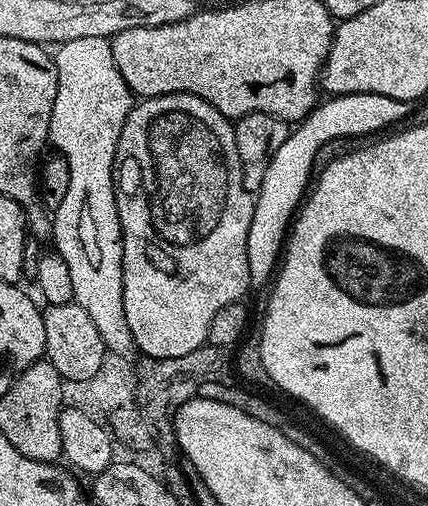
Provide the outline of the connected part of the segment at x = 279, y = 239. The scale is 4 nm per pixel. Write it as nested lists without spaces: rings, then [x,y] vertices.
[[[343,93],[330,96],[325,100],[322,100],[305,116],[305,120],[290,132],[289,138],[283,143],[283,147],[279,147],[279,151],[275,151],[275,159],[271,159],[271,164],[267,166],[267,175],[263,175],[263,187],[255,194],[251,231],[247,231],[247,267],[249,268],[250,286],[257,287],[257,285],[265,284],[265,286],[268,286],[279,262],[282,260],[283,246],[287,240],[291,222],[294,220],[295,214],[307,193],[307,189],[304,189],[301,185],[307,184],[306,186],[308,186],[314,176],[313,160],[315,159],[315,151],[319,151],[319,147],[323,147],[323,143],[327,143],[331,139],[339,139],[340,137],[365,139],[368,133],[378,132],[377,134],[380,134],[385,131],[380,131],[380,129],[385,129],[388,125],[403,120],[411,109],[408,101],[391,99],[387,95],[375,95],[374,93]]]

